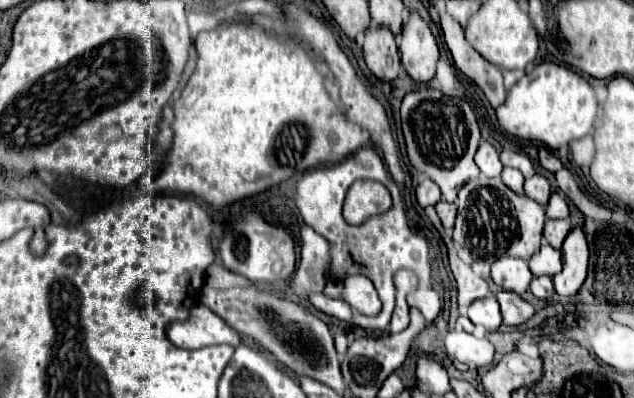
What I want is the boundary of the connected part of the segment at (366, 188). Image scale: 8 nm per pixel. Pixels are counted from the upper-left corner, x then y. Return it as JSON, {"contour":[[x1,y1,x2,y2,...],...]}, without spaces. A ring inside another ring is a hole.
{"contour":[[355,181,355,185,351,185,351,189,347,191,343,217,349,223,359,225,367,217,383,213,389,207,391,207,391,195,387,193,387,189,383,189,383,185,377,185,375,181]]}

